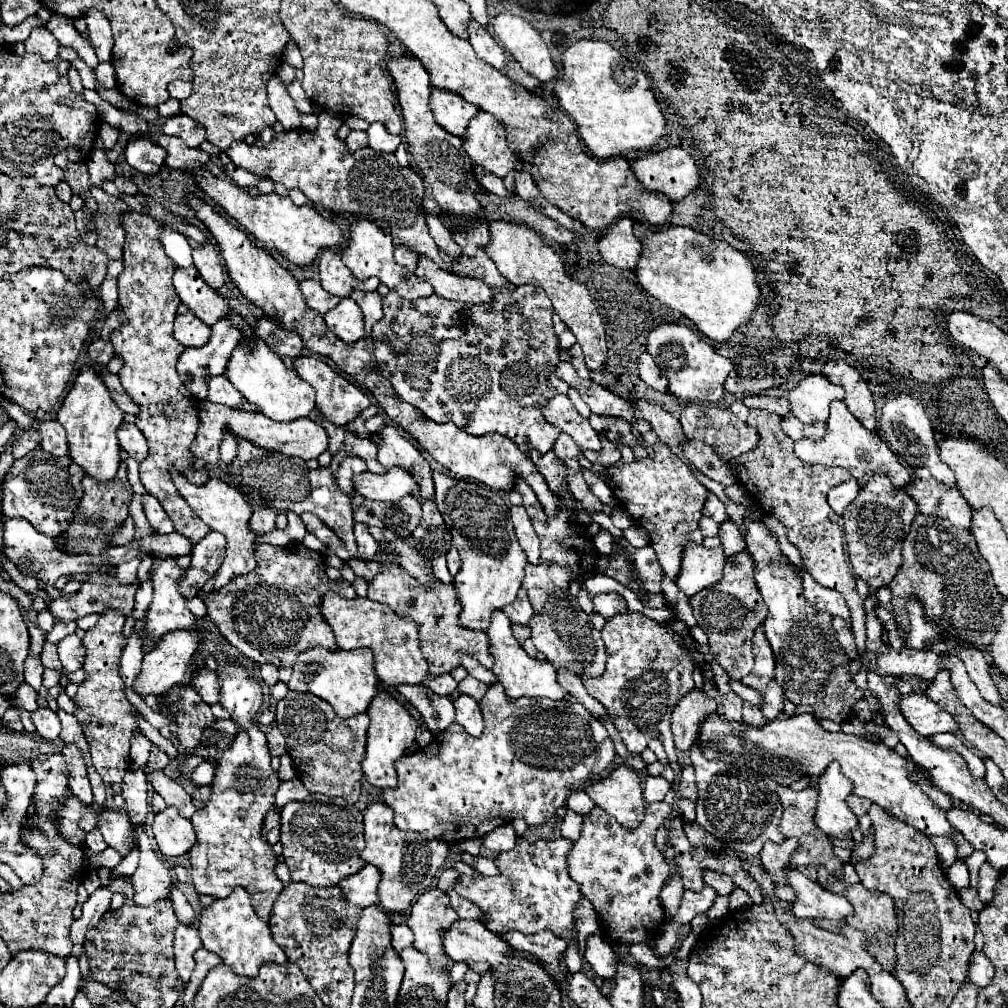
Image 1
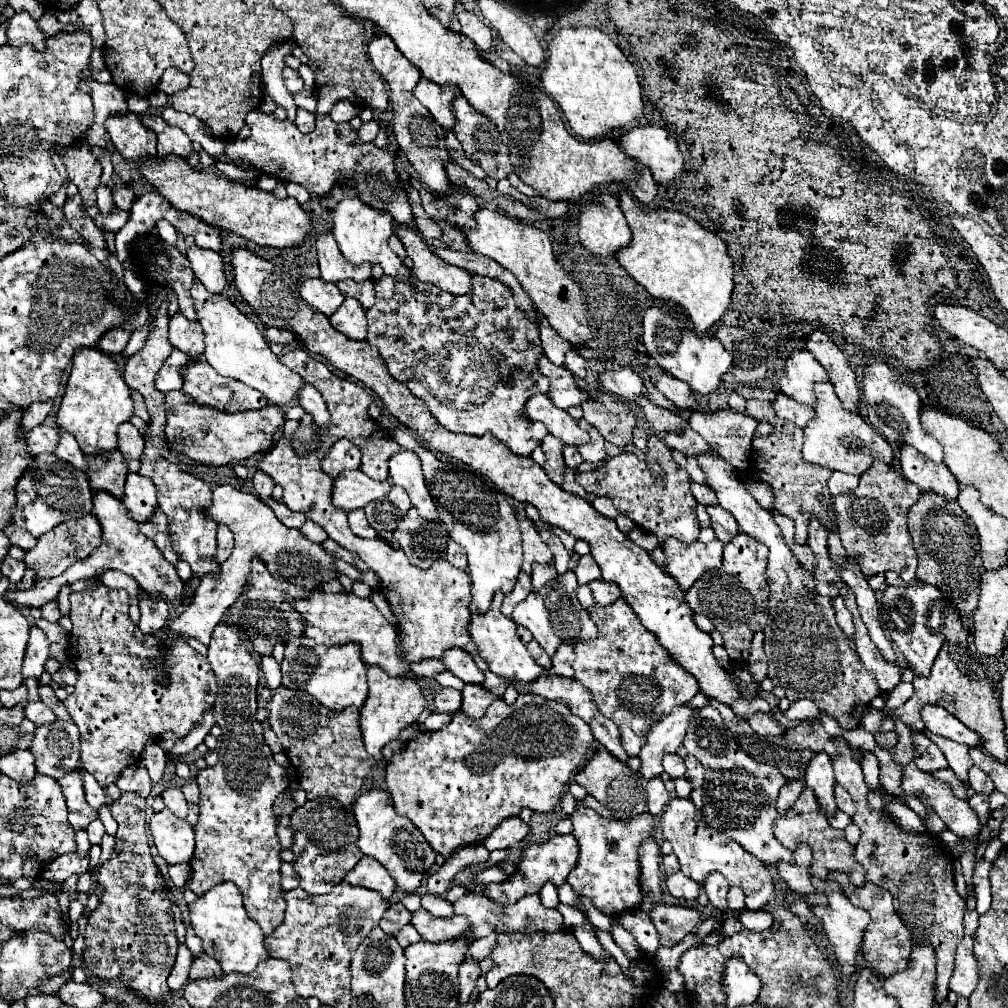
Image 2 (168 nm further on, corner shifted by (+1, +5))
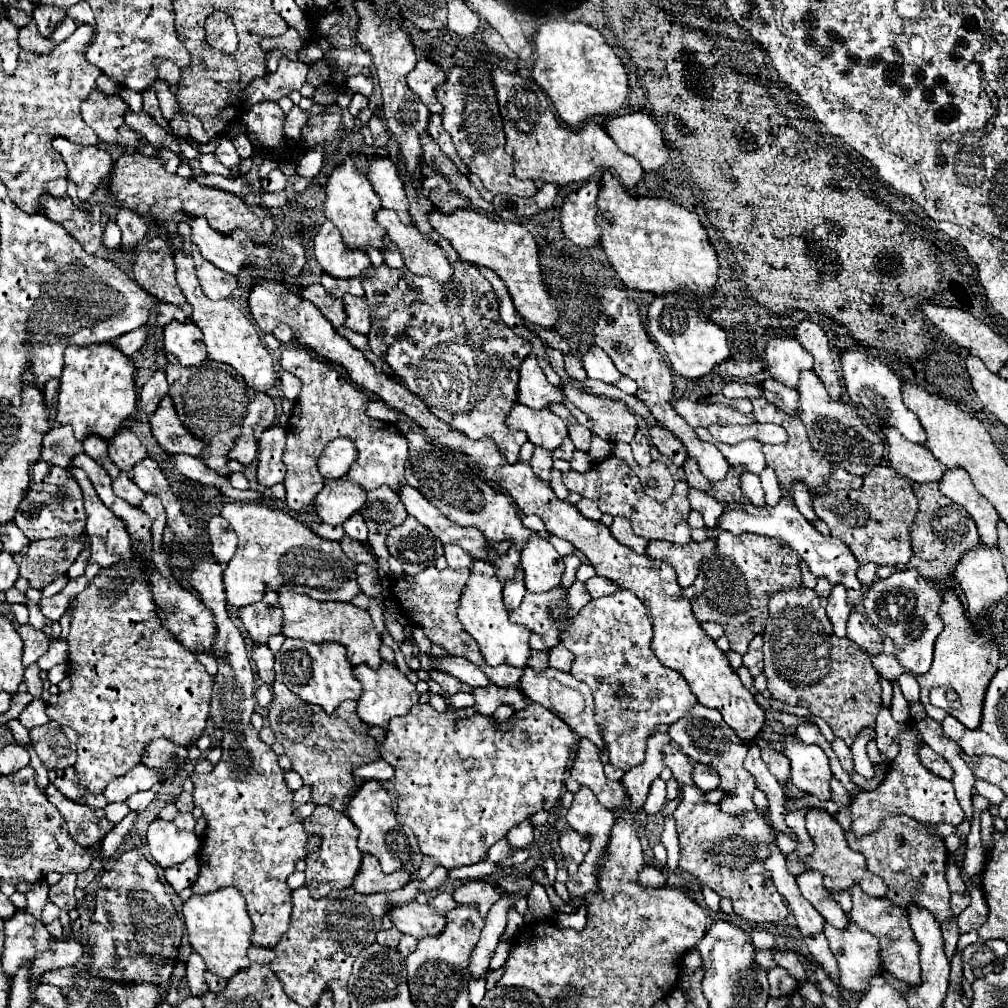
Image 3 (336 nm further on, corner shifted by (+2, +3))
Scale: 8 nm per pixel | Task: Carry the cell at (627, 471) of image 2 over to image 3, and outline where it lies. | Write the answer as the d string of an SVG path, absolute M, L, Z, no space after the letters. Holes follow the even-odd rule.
M652 448L652 459L664 462L670 468L671 474L682 474L676 480L676 488L670 500L666 502L656 502L648 496L644 490L644 486L640 484L638 476L632 474L630 466L616 458L616 456L608 456L602 462L596 462L592 466L590 472L580 474L580 472L566 472L564 474L564 484L568 486L568 490L578 492L590 500L596 500L596 504L600 506L602 512L612 514L612 516L624 516L630 520L634 534L646 538L646 540L668 540L674 544L688 544L692 542L690 536L690 526L688 526L688 514L690 514L690 502L688 502L688 484L684 482L684 470L682 467L674 465L666 455L660 454L656 448Z

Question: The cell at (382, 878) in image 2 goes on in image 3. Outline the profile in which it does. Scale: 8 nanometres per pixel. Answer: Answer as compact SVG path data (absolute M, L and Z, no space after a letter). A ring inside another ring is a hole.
M364 856L360 872L354 878L354 890L360 894L372 894L372 892L392 892L402 888L410 880L410 874L404 874L402 870L396 870L392 874L384 874L380 868L380 862L374 856Z

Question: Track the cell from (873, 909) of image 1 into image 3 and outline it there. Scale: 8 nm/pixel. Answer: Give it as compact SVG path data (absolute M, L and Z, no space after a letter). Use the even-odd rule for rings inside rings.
M854 884L850 888L850 894L852 894L852 902L854 902L850 918L856 924L864 926L864 930L868 930L870 934L874 934L880 940L880 956L882 956L886 972L910 986L920 984L920 962L918 962L920 946L910 930L908 914L900 906L892 904L888 898L874 898L874 896L866 894L864 890L860 890L858 884Z

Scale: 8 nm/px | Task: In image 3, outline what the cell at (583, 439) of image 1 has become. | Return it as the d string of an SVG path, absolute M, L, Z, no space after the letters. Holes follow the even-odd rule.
M516 404L508 414L508 426L512 430L524 430L532 444L546 450L556 450L568 436L568 424L550 410L532 410L524 404Z

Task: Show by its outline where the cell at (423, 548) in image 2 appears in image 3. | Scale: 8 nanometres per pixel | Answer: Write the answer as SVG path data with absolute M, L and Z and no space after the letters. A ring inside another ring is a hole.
M412 516L388 532L386 546L390 554L402 562L404 572L410 576L432 566L444 554L440 540Z

